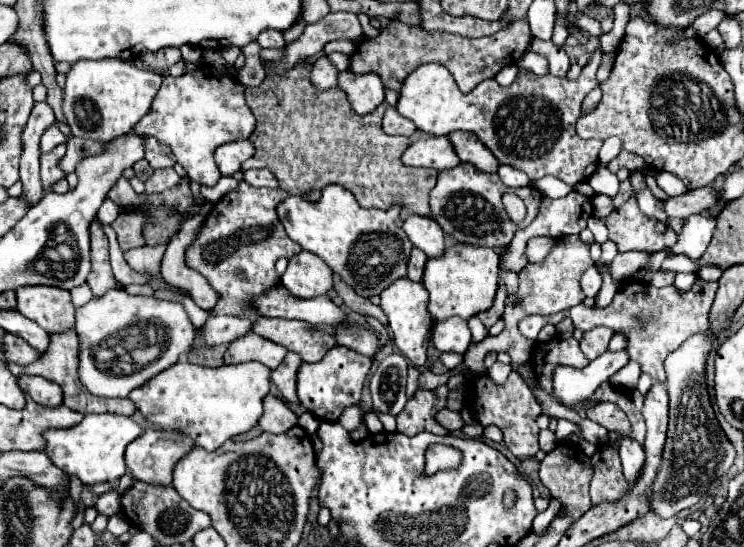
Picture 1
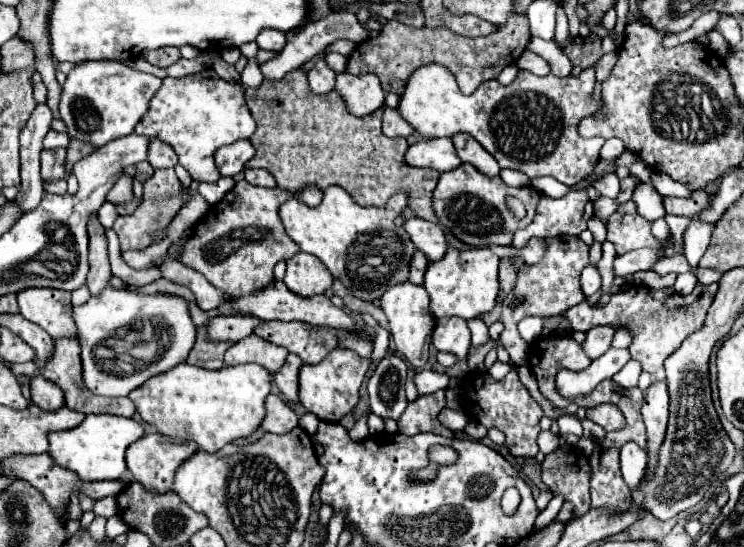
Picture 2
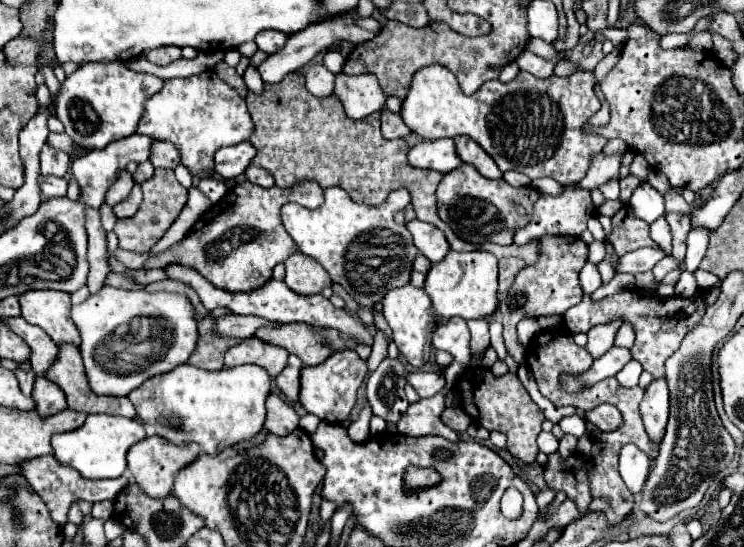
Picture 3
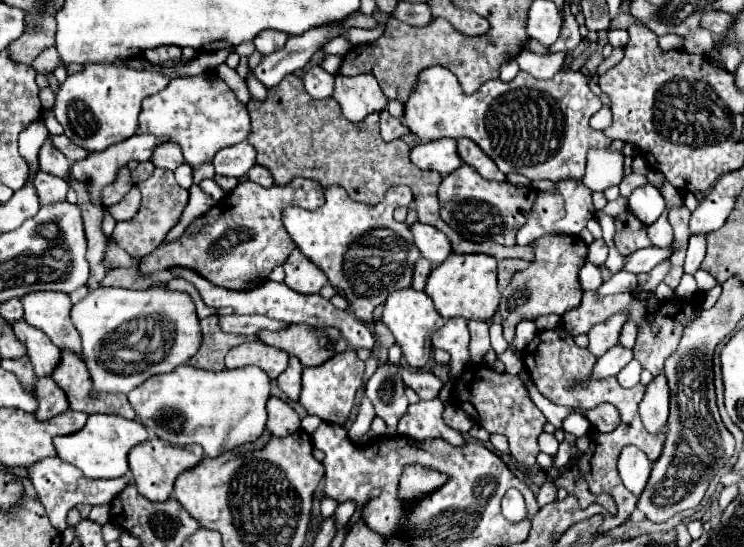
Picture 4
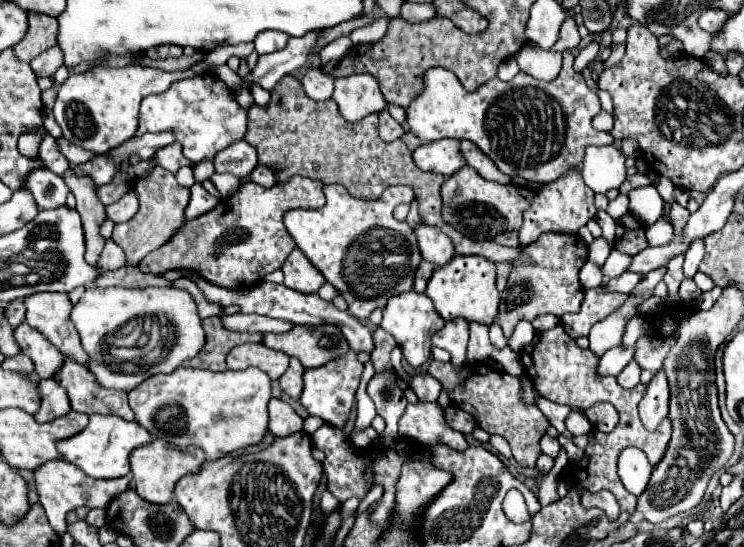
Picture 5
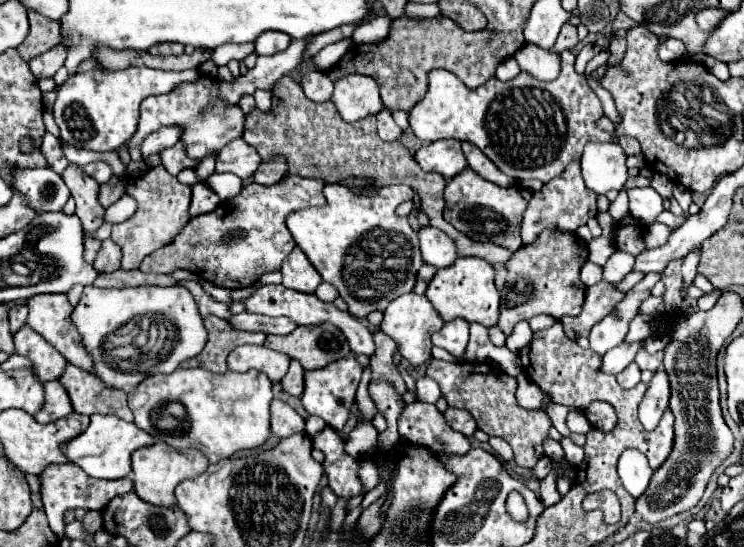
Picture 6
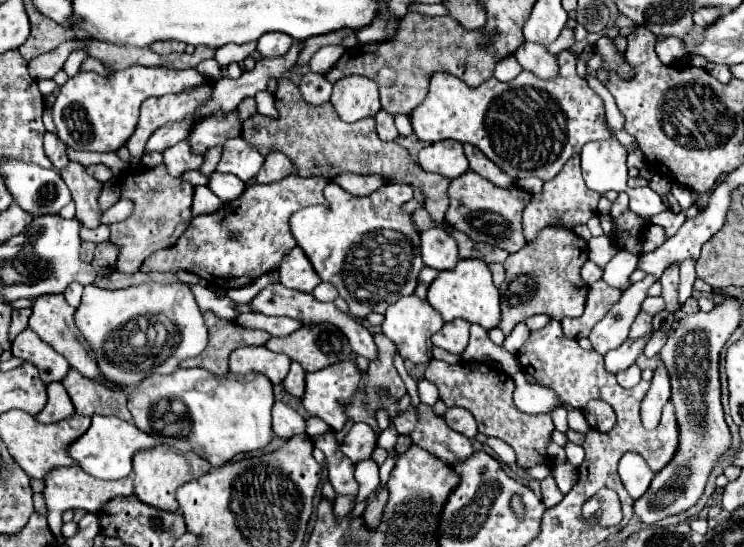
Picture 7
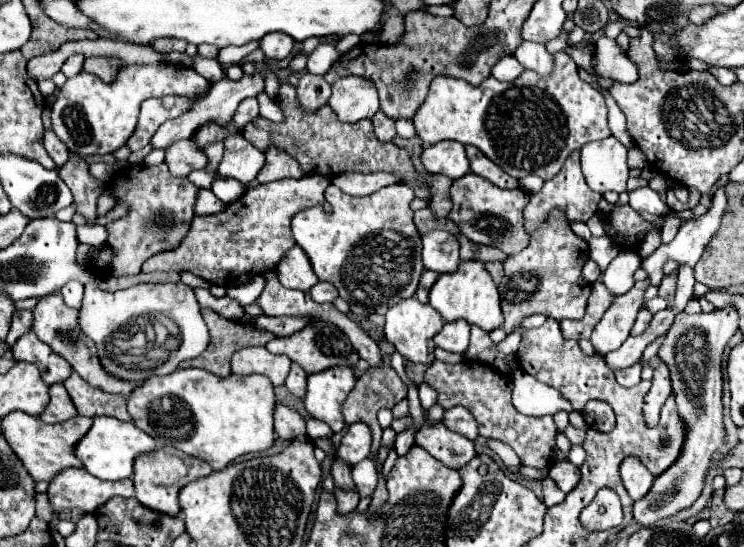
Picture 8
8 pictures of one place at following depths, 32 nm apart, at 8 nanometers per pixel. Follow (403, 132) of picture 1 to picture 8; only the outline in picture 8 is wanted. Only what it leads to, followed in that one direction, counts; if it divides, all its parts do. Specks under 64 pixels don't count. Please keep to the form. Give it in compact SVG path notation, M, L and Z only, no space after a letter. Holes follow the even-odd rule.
M376 112L372 116L372 124L374 124L374 134L380 142L390 142L396 136L396 128L394 122L390 118L386 118L382 112Z

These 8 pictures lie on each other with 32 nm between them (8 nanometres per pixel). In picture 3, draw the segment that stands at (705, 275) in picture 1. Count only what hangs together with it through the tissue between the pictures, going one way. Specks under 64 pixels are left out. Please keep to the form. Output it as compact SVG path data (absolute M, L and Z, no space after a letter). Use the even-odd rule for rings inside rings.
M696 270L694 276L696 276L696 282L698 282L698 288L704 288L704 290L710 290L712 286L716 286L720 282L714 274L710 274L706 270Z

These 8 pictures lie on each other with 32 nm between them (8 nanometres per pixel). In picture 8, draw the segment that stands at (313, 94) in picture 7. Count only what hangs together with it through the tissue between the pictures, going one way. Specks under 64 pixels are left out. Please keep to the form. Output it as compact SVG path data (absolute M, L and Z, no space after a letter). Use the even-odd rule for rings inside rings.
M310 72L302 74L298 86L296 86L298 102L304 112L316 112L320 106L324 106L330 98L330 84L322 76L314 76Z

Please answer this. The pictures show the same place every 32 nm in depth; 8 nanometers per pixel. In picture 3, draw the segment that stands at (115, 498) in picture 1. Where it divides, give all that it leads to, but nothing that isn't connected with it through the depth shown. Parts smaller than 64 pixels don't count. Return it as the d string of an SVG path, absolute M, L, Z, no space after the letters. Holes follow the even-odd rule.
M106 500L106 502L100 502L100 504L94 504L92 508L92 518L98 518L102 522L106 522L108 518L112 518L112 500Z

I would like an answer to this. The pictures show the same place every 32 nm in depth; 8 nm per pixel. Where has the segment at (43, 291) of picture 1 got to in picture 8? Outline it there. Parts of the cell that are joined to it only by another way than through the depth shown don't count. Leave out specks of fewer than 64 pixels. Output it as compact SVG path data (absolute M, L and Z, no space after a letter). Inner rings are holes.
M52 294L52 296L40 298L38 306L34 308L32 330L58 356L62 356L74 368L76 374L80 374L94 388L102 388L108 394L120 394L120 396L128 398L130 392L138 386L138 384L128 384L126 380L116 380L116 376L108 376L108 372L104 372L104 368L100 368L100 358L96 356L96 344L92 344L92 340L84 338L84 332L78 326L78 312L74 308L68 308L60 294Z

